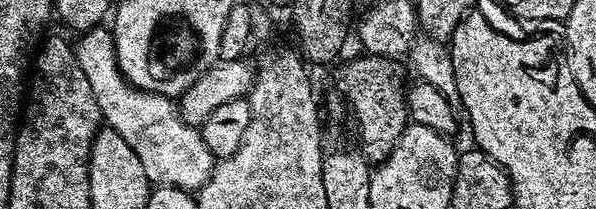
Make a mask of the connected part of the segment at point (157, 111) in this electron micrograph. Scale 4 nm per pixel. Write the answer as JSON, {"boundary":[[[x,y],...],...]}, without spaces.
{"boundary":[[[102,26],[91,28],[79,39],[82,41],[76,44],[76,51],[78,65],[80,70],[84,70],[84,78],[88,78],[88,86],[92,86],[105,127],[124,138],[136,152],[151,185],[197,193],[210,181],[216,163],[208,146],[204,146],[201,131],[182,119],[173,99],[142,92],[123,76],[116,58],[113,35],[104,29]]]}

